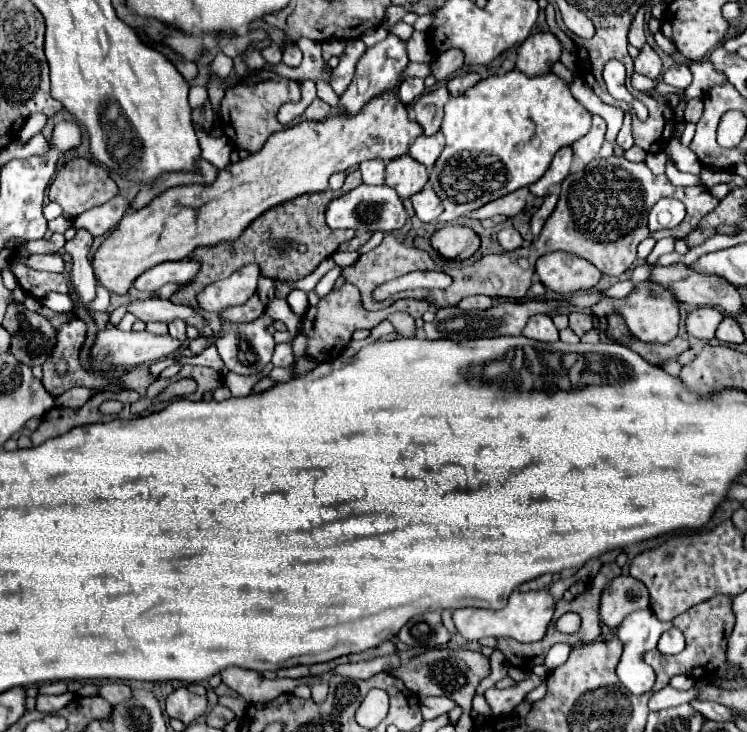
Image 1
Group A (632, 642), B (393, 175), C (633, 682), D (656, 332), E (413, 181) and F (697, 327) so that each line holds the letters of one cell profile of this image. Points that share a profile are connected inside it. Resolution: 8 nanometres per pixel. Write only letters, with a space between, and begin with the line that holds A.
A C
B E
D
F

